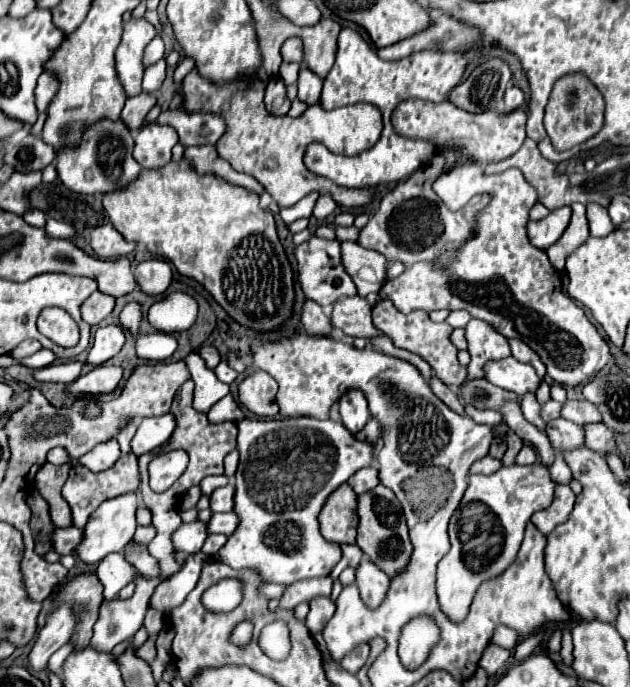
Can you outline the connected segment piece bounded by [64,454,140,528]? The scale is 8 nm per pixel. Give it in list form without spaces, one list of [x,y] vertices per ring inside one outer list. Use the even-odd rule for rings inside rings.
[[[122,454],[118,458],[118,462],[104,470],[104,472],[92,472],[88,470],[86,466],[74,466],[70,468],[70,474],[68,474],[68,480],[66,480],[66,500],[72,508],[72,518],[74,518],[74,526],[82,528],[86,526],[90,514],[104,502],[104,500],[110,500],[110,498],[116,498],[120,494],[126,494],[126,492],[134,492],[138,490],[138,484],[140,484],[140,472],[138,472],[138,456],[134,454]]]

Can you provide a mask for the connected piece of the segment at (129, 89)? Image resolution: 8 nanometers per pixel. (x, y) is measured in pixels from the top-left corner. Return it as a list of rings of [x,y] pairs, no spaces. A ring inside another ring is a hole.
[[[130,18],[124,22],[124,36],[116,52],[116,70],[118,78],[126,90],[126,96],[140,94],[142,82],[142,56],[148,42],[158,34],[158,30],[146,18]]]

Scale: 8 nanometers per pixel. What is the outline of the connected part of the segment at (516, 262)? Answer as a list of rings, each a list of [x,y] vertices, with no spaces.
[[[476,164],[460,166],[438,176],[434,192],[446,196],[448,181],[452,178],[454,194],[488,192],[494,196],[490,206],[478,216],[474,236],[454,254],[450,268],[438,270],[430,264],[414,264],[398,278],[386,282],[378,292],[380,298],[390,298],[404,314],[440,308],[468,310],[472,318],[488,322],[506,338],[524,340],[536,350],[552,380],[568,386],[586,384],[606,366],[610,350],[584,310],[564,292],[560,272],[554,270],[546,252],[532,246],[528,240],[526,222],[530,220],[530,208],[538,202],[538,192],[526,182],[518,168],[510,168],[502,174],[484,174]]]

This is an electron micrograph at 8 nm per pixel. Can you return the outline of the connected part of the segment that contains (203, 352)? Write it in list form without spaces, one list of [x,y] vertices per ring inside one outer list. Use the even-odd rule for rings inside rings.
[[[201,346],[198,350],[198,354],[205,361],[206,366],[214,370],[221,361],[221,356],[218,350],[214,346]]]

